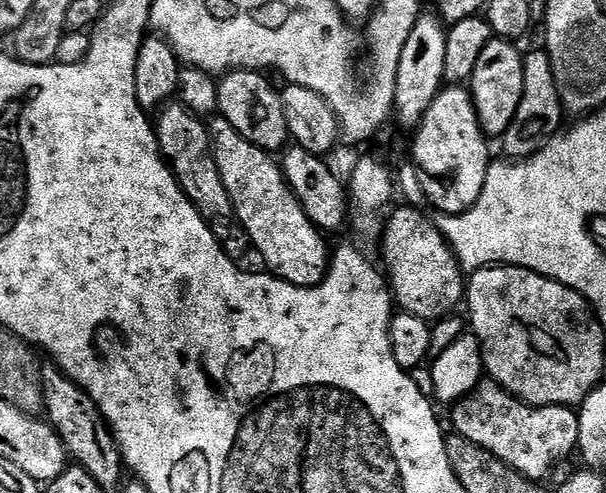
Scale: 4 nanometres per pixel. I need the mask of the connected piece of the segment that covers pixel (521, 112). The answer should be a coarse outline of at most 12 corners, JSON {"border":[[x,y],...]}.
{"border":[[547,52],[524,53],[522,103],[499,137],[527,159],[565,113]]}

